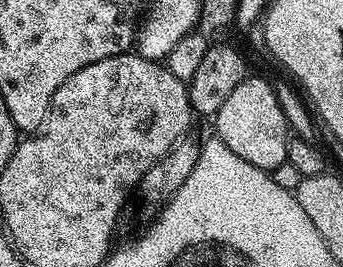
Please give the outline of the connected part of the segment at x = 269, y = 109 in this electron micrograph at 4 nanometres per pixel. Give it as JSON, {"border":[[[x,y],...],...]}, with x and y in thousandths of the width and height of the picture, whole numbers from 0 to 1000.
{"border":[[[717,285],[711,303],[662,356],[650,382],[650,401],[627,431],[633,483],[627,506],[697,596],[720,596],[732,625],[755,625],[776,640],[793,640],[813,625],[837,596],[837,551],[848,524],[843,468],[831,457],[831,408],[819,397],[819,378],[808,367],[808,348],[761,288]]]}

